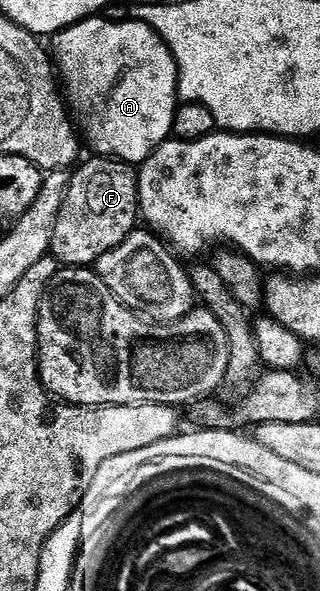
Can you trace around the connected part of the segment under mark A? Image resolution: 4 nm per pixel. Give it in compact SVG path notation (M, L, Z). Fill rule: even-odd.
M93 16L85 18L82 22L76 22L72 26L67 26L59 34L55 35L51 42L50 54L54 59L59 81L62 83L63 93L66 95L66 105L75 125L82 131L83 141L85 143L88 141L96 149L95 153L97 155L129 164L142 164L160 145L169 141L178 105L178 71L170 48L160 39L160 35L155 30L151 30L145 22L139 20L133 20L133 22L107 22L104 16Z

